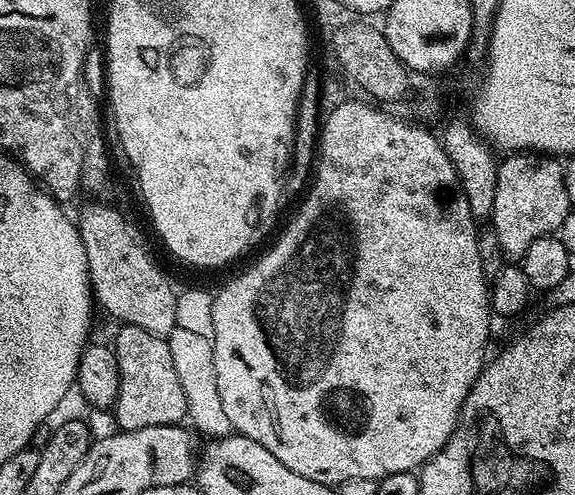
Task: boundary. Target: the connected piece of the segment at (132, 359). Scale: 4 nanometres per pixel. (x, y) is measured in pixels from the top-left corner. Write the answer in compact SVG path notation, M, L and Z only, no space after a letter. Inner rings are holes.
M121 324L116 333L114 348L118 359L120 386L114 406L116 421L121 430L178 425L185 420L186 398L179 383L167 340L142 327Z

